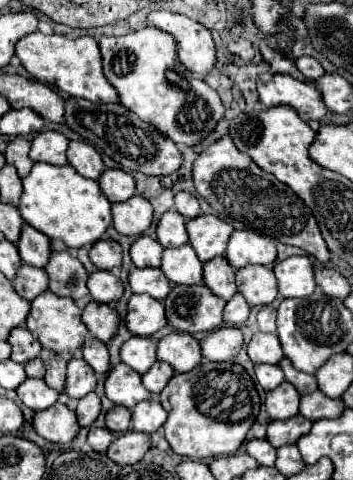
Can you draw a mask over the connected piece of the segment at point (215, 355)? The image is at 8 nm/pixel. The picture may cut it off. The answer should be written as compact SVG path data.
M221 326L201 340L201 352L207 360L225 362L233 360L243 346L243 332L235 326Z

